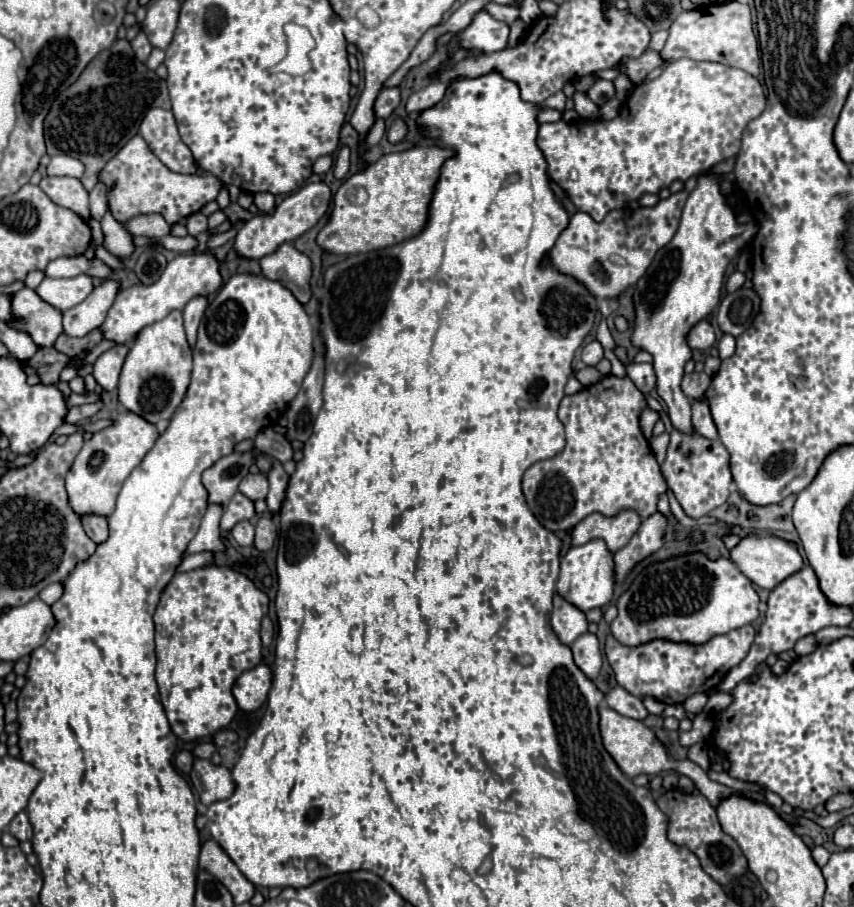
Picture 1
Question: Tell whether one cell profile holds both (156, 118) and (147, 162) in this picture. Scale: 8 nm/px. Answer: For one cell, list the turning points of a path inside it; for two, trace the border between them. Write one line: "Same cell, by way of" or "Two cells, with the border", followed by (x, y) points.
Two cells, with the border (140, 134), (147, 142), (149, 149), (157, 156), (157, 159), (171, 169), (171, 171), (182, 174), (195, 174), (199, 171)

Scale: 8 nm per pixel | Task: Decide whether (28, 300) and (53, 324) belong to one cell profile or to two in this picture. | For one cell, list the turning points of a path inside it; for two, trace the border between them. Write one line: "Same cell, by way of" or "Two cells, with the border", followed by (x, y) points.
Same cell, by way of (45, 308)

